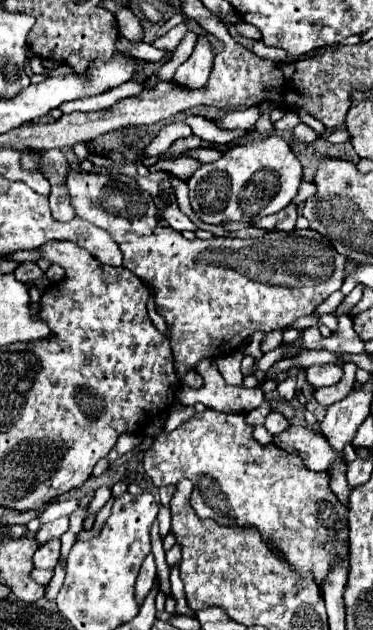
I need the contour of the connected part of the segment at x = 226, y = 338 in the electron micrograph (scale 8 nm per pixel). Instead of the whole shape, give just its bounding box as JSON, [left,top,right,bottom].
[68,170,348,380]

